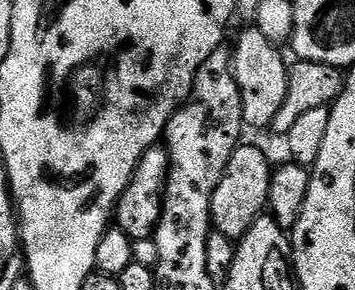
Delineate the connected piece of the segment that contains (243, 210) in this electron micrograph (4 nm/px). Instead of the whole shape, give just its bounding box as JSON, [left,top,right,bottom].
[212,144,273,240]

